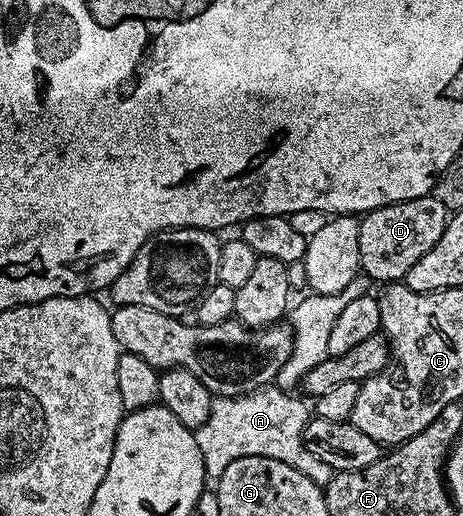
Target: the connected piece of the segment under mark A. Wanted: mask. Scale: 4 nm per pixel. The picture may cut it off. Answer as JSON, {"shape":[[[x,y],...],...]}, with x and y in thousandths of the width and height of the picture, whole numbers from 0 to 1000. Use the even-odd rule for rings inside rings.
{"shape":[[[767,545],[758,552],[749,552],[749,560],[741,560],[730,572],[680,572],[674,568],[661,570],[657,576],[661,579],[650,579],[637,593],[631,597],[633,603],[633,620],[629,620],[629,632],[633,636],[633,674],[629,676],[629,692],[620,692],[620,700],[611,700],[611,711],[603,715],[603,723],[598,725],[598,733],[594,736],[596,744],[581,744],[577,748],[564,748],[559,754],[546,758],[540,764],[533,766],[516,766],[508,771],[482,771],[477,767],[467,767],[456,785],[456,800],[451,802],[451,808],[447,808],[447,816],[441,818],[441,824],[434,826],[425,837],[419,837],[419,843],[423,847],[423,860],[430,862],[430,874],[434,880],[438,880],[438,897],[441,897],[441,909],[445,922],[451,922],[454,926],[467,928],[469,924],[477,922],[482,917],[482,911],[490,909],[492,901],[499,901],[499,895],[508,891],[516,891],[521,886],[529,884],[564,884],[564,886],[585,886],[587,891],[603,891],[611,893],[620,901],[629,901],[631,905],[641,907],[644,913],[654,917],[659,922],[672,924],[672,932],[680,932],[683,938],[693,942],[693,946],[700,946],[706,938],[715,934],[715,930],[721,924],[721,911],[715,901],[706,901],[702,893],[691,893],[689,886],[680,886],[676,878],[670,878],[661,870],[659,859],[652,855],[652,843],[654,843],[654,831],[661,828],[661,824],[667,820],[672,810],[672,793],[667,787],[667,793],[659,779],[663,779],[657,771],[641,771],[641,769],[629,769],[624,764],[616,762],[616,758],[624,758],[631,754],[631,750],[639,752],[644,746],[650,744],[654,738],[654,731],[663,731],[663,723],[672,723],[672,715],[680,715],[680,707],[689,707],[689,700],[698,700],[700,696],[711,694],[711,686],[706,684],[706,659],[715,653],[715,638],[724,632],[724,614],[732,614],[732,607],[741,607],[741,599],[745,593],[749,593],[749,583],[758,583],[767,576],[775,576],[778,572],[790,570],[793,556],[786,556],[784,550],[780,550],[780,545]]]}

